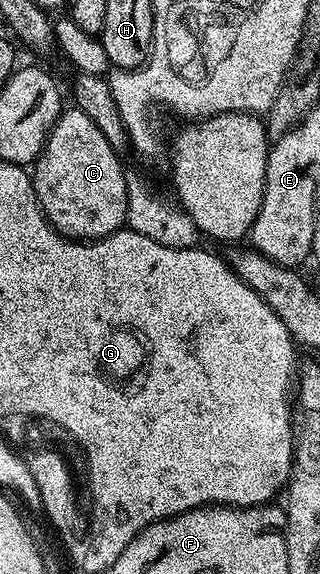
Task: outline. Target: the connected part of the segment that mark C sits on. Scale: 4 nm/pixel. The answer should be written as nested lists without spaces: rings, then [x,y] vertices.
[[[76,108],[62,109],[41,155],[31,166],[35,196],[45,218],[66,238],[106,238],[126,225],[129,182],[118,151],[107,144],[107,136]]]

